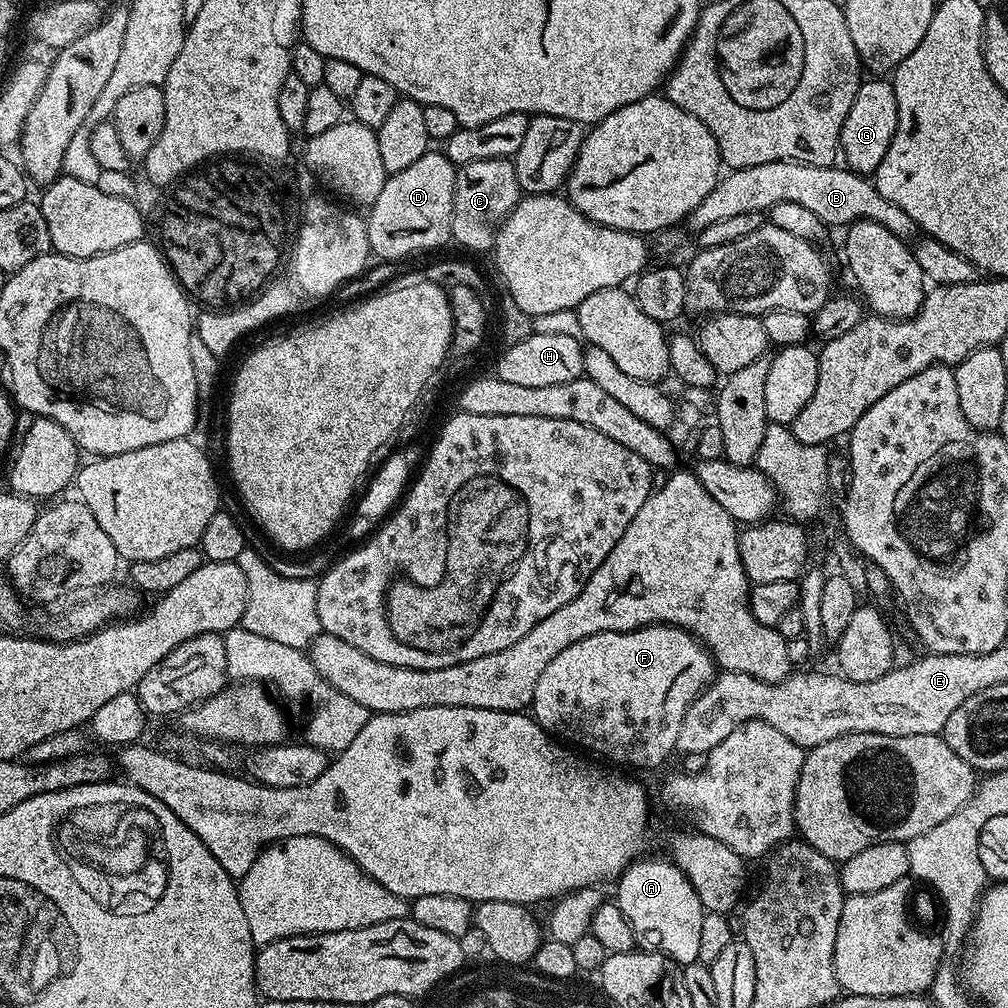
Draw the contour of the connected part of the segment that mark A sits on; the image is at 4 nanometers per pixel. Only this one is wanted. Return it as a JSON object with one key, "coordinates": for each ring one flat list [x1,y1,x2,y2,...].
{"coordinates":[[641,858,628,865,618,877,620,885,616,888,614,902,622,910,626,922,630,922,630,930,634,932,637,945,643,951,657,952,662,957,669,956,677,964,694,964,698,961,698,929,702,927,702,918,706,909,698,898,698,894,690,886,686,874,672,863,671,859,647,860]]}

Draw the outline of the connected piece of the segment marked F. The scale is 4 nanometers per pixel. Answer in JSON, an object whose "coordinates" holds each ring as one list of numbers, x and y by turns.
{"coordinates":[[647,624,645,628,636,628,633,632,590,634,590,638,582,638,582,642,574,642,574,646,566,646,566,650,562,650,562,654,556,655,551,660,550,666,546,666,546,670,542,670,542,675,538,678,538,686,534,686,530,715,545,732,553,737,559,738,577,749,585,748,588,752,597,752,598,755,613,760,616,763,613,765,623,766,625,769,632,767,656,768,668,755,676,752,678,730,682,726,682,718,686,714,686,710,694,702,694,698,698,698,705,687,712,683,717,672,718,668,713,661,711,652,695,636,691,636,687,630,678,628,674,624]]}

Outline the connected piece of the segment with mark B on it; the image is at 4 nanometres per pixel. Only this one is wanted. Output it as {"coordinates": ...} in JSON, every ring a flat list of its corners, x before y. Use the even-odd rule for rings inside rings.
{"coordinates":[[793,160,762,162,762,166,734,168,721,175,714,190,710,190,710,194,706,194,706,198,702,198,702,202,698,202,686,217,686,227,689,232,699,234,706,230,706,226,714,226,714,222,734,218,737,214,767,213,768,209,778,206,778,202,798,202,798,206,814,210,826,226,847,226,858,220,873,220,905,242,911,241,918,232,910,214,894,206,890,198,882,198,871,179,849,172,844,166,810,166]]}

